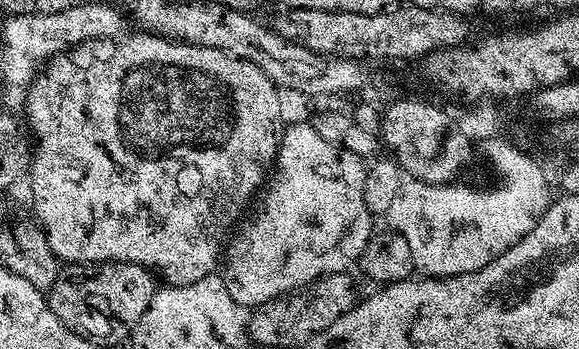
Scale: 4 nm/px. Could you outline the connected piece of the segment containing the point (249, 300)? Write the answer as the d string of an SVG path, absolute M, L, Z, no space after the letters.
M309 121L294 122L291 126L289 123L283 129L268 181L260 197L253 203L254 215L250 219L247 217L237 227L220 262L220 273L228 288L228 296L232 296L236 304L247 308L260 307L282 294L301 290L323 274L341 274L357 263L370 235L376 230L375 219L364 200L367 167L364 162L362 166L362 162L359 155L348 152L341 146L328 144L328 140L321 138Z

